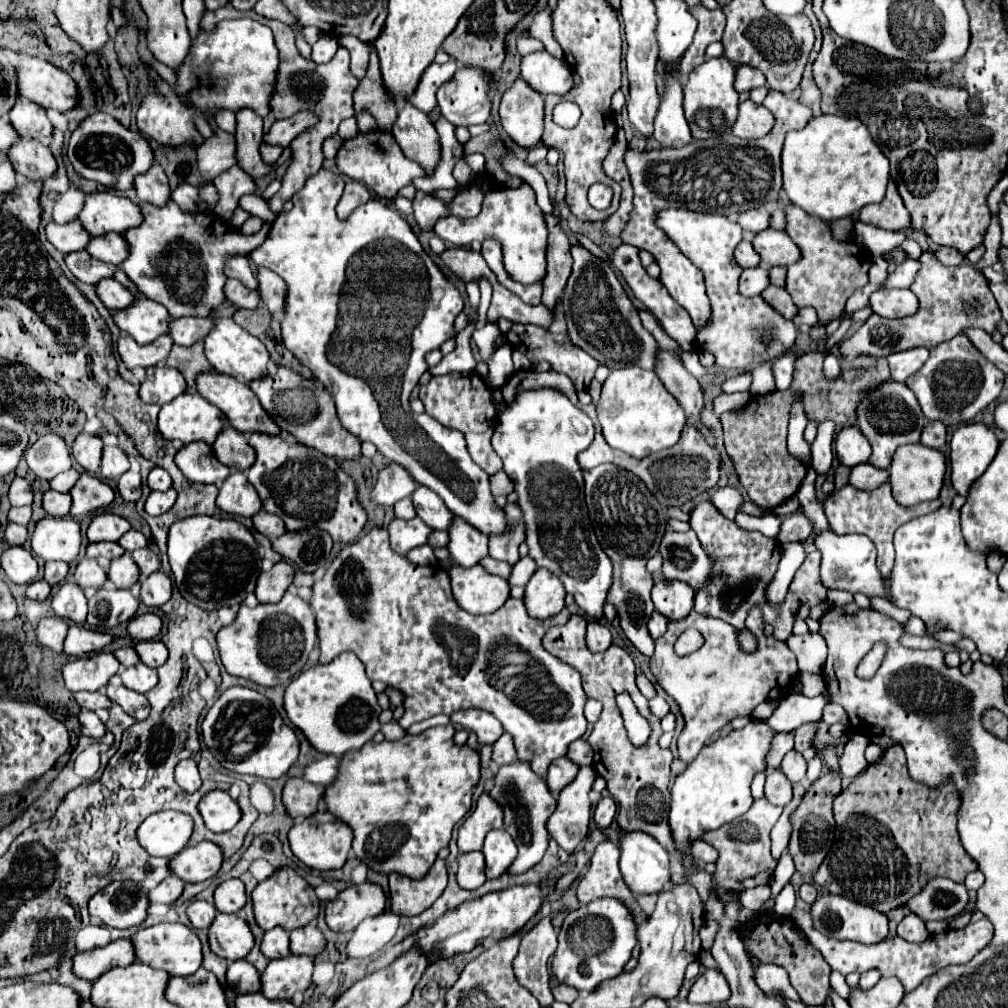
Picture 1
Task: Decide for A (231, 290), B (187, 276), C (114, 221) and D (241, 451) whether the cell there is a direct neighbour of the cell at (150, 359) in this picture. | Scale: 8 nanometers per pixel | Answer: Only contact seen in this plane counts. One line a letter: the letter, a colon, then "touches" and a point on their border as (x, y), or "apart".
A: apart
B: apart
C: apart
D: apart

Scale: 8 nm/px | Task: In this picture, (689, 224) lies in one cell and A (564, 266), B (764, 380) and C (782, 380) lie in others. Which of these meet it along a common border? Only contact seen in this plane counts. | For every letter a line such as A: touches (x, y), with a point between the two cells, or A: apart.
A: apart
B: touches (759, 364)
C: touches (781, 354)

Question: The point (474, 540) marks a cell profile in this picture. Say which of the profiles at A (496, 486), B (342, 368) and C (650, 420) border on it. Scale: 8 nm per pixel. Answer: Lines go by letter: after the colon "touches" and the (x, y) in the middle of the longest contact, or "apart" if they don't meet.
A: apart
B: touches (471, 525)
C: apart

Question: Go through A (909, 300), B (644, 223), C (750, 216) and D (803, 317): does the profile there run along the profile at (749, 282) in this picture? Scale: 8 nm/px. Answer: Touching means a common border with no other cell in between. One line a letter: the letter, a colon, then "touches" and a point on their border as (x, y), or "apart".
A: apart
B: apart
C: apart
D: apart

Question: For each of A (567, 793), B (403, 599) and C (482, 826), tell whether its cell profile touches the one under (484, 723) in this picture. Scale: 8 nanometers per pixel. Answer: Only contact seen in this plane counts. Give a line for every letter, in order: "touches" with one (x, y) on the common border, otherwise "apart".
A: apart
B: touches (485, 711)
C: apart

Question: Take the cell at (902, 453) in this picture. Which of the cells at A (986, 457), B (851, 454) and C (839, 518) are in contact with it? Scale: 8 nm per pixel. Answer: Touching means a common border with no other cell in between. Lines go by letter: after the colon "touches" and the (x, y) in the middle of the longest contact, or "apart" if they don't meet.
A: touches (947, 461)
B: apart
C: touches (906, 505)

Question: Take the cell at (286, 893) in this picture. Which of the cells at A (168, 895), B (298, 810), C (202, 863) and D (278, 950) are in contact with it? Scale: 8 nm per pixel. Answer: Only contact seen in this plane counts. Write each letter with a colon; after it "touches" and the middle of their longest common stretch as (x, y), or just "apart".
A: apart
B: apart
C: apart
D: touches (278, 925)

